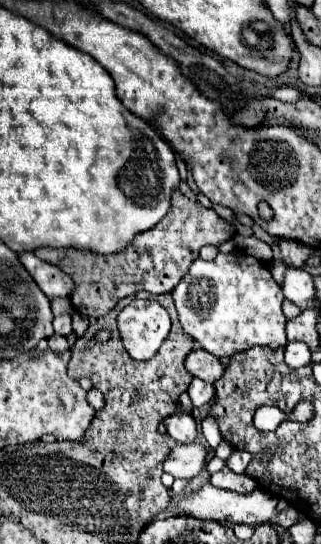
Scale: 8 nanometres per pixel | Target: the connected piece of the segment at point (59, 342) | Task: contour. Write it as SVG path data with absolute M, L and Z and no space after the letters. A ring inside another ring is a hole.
M55 333L55 335L51 335L47 341L49 341L49 349L51 349L53 353L65 353L65 351L71 349L71 345L67 343L67 339L65 339L63 335L57 335L57 333Z

